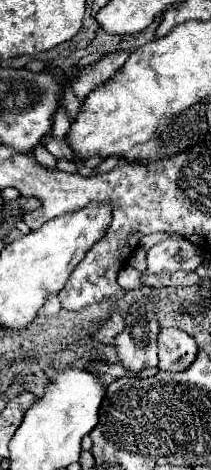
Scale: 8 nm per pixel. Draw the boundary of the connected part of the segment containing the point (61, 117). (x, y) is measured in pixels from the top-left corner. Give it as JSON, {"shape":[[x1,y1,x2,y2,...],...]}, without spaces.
{"shape":[[60,107,60,109,56,111,56,117,54,117,54,127,52,127,52,135,54,135,56,139,64,139,64,141,66,141,68,129,70,129,68,113,64,111,64,107]]}

